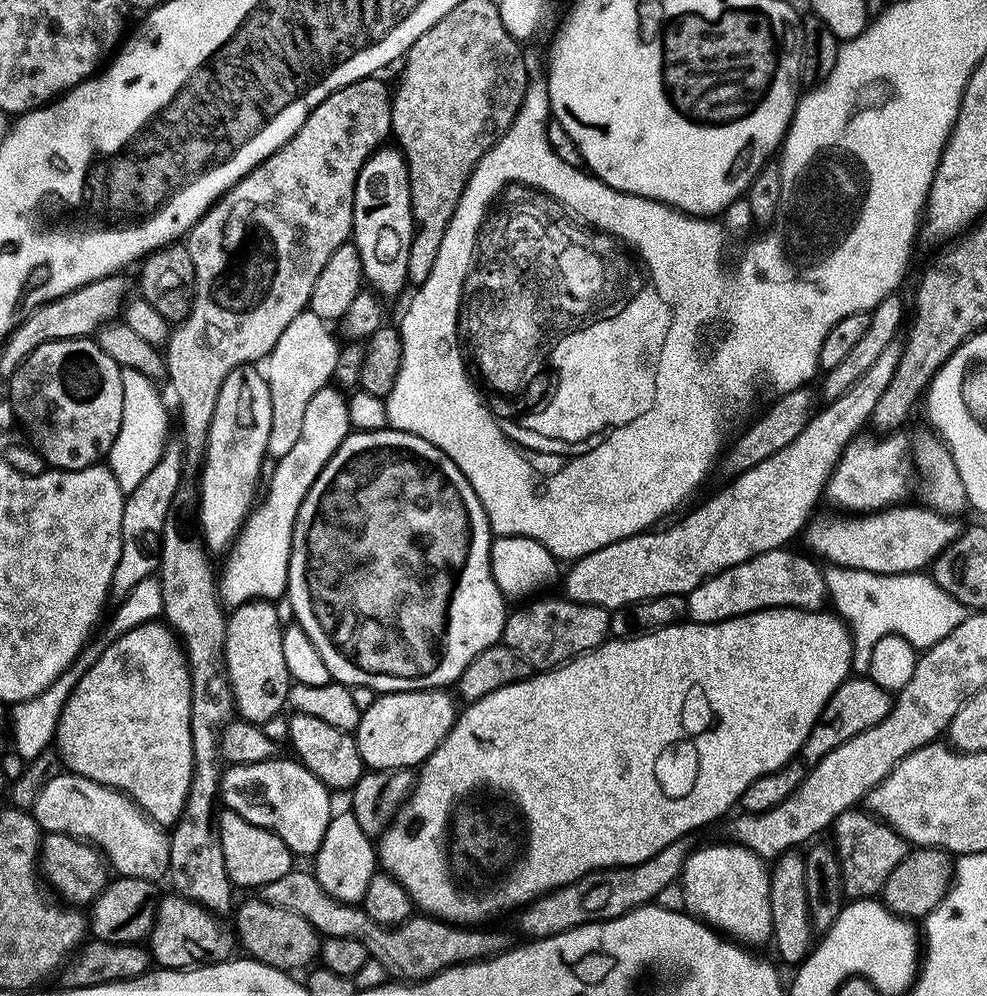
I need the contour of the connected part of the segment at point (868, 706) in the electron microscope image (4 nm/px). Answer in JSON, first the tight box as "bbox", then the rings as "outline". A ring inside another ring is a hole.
{"bbox":[802,678,893,765],"outline":[[[849,678],[844,680],[842,686],[838,686],[838,690],[834,690],[834,694],[828,700],[827,706],[822,710],[820,719],[812,727],[812,733],[806,738],[802,749],[802,760],[805,760],[805,765],[816,764],[826,754],[830,754],[830,750],[834,750],[838,746],[842,746],[850,738],[854,738],[854,734],[862,734],[862,730],[870,730],[878,722],[882,722],[882,718],[892,708],[892,701],[893,697],[889,692],[884,688],[879,688],[873,680],[867,678]]]}

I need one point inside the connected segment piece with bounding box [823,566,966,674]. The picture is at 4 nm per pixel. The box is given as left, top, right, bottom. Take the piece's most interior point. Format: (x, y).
(873, 606)

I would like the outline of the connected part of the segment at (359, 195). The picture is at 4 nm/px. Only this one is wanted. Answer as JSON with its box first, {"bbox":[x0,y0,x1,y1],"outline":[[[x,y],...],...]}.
{"bbox":[351,147,414,298],"outline":[[[388,147],[376,151],[358,174],[351,234],[360,255],[365,281],[384,298],[398,295],[408,284],[410,242],[414,227],[408,164],[399,147]]]}

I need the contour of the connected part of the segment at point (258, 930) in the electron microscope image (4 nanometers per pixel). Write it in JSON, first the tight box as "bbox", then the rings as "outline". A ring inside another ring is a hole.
{"bbox":[234,898,322,969],"outline":[[[253,898],[248,900],[240,909],[237,907],[236,924],[234,923],[234,936],[245,948],[247,955],[262,962],[271,968],[307,969],[320,955],[322,937],[302,914],[294,914],[291,910],[282,910],[282,906],[267,904],[262,899]],[[311,960],[313,960],[311,962]],[[309,963],[309,964],[308,964]],[[308,964],[308,965],[307,965]]]}

